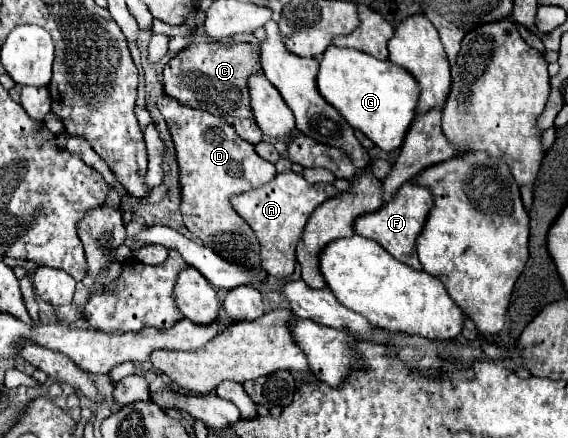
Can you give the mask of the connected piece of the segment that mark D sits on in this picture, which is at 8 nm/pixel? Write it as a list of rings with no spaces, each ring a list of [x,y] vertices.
[[[168,94],[156,98],[156,108],[164,116],[174,142],[182,192],[180,210],[186,228],[222,258],[244,266],[260,266],[258,240],[252,228],[234,212],[230,196],[270,182],[276,176],[274,164],[262,160],[252,144],[236,136],[234,128],[214,114],[182,106],[178,100],[168,98]]]

